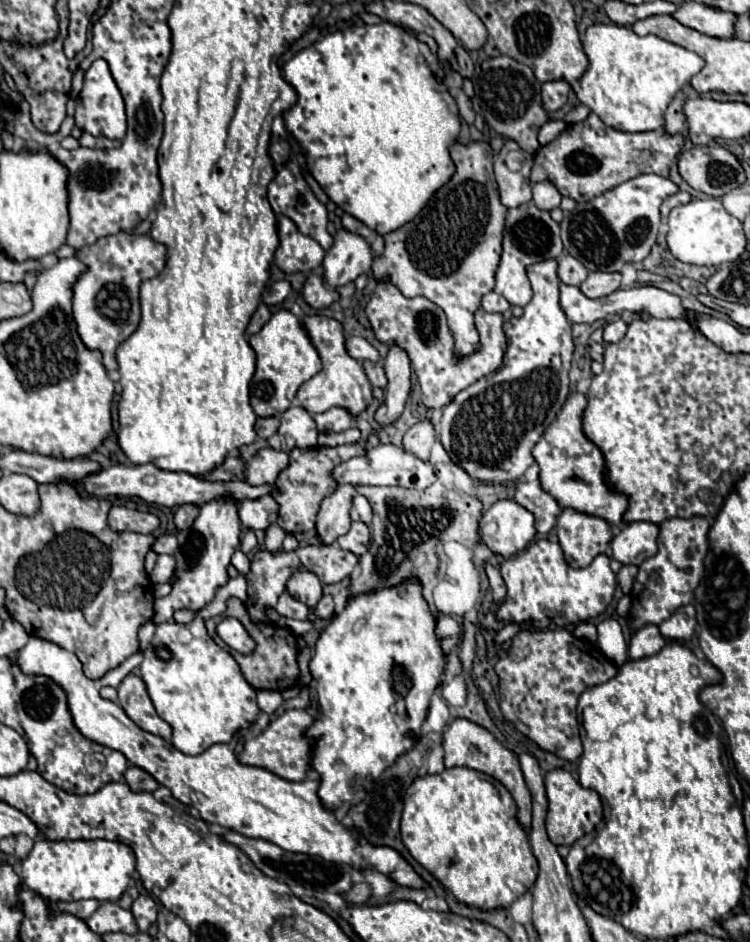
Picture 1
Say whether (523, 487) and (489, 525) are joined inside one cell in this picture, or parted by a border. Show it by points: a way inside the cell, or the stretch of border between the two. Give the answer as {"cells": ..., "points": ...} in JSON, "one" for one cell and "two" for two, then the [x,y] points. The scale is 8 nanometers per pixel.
{"cells":"two","points":[[512,498],[534,515],[535,529],[538,536]]}

